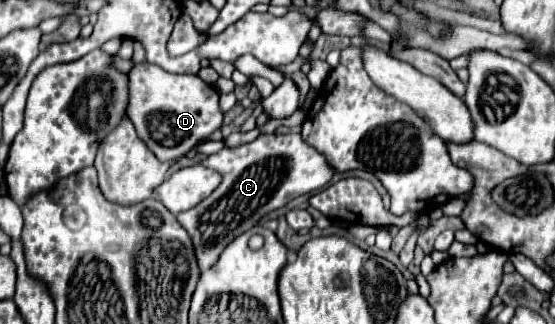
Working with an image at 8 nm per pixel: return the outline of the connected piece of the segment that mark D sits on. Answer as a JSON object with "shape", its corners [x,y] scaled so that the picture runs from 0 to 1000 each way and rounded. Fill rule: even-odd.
{"shape":[[[268,188],[247,194],[232,225],[229,361],[243,386],[250,429],[279,472],[286,497],[305,497],[337,472],[362,429],[402,386],[395,287],[355,231],[315,231]]]}

